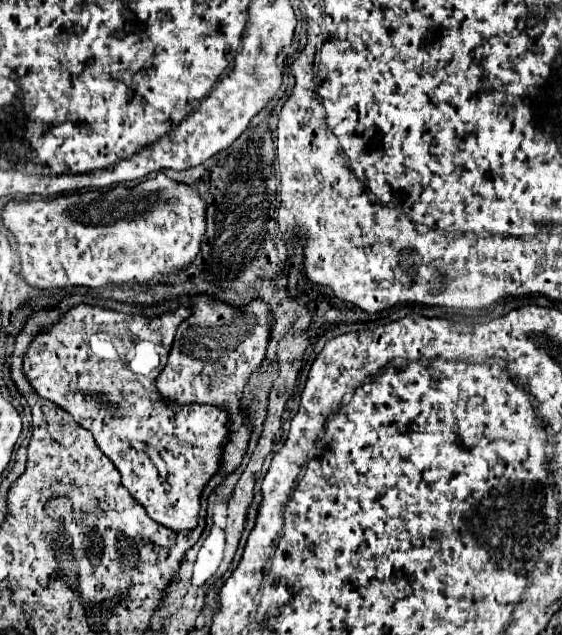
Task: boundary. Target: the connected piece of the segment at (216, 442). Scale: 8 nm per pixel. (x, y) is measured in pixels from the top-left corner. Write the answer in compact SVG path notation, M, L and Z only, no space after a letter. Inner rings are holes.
M81 303L81 305L71 307L71 309L65 313L65 317L61 317L61 319L59 319L57 323L53 323L49 329L37 333L37 335L33 337L33 341L29 343L29 349L27 349L25 357L23 357L23 373L25 373L27 381L31 383L31 387L33 387L43 399L53 401L55 405L59 405L61 409L65 409L67 413L71 413L73 419L75 419L81 427L85 427L85 429L89 429L89 431L93 433L93 439L95 439L97 447L111 459L111 463L113 463L113 465L117 467L117 471L121 473L123 487L145 507L147 515L149 515L153 521L157 521L159 525L163 525L163 527L167 527L167 529L171 529L171 531L191 531L191 529L197 527L199 507L201 507L201 505L199 505L199 499L201 499L203 487L205 487L205 483L219 471L219 465L221 465L221 459L223 459L223 447L231 441L231 437L229 437L229 427L227 427L227 423L229 423L229 411L227 411L225 407L213 407L213 405L171 405L171 401L165 401L165 399L159 395L157 387L155 387L155 379L157 379L157 375L163 371L163 367L151 371L149 375L135 375L135 373L129 369L129 353L131 353L131 349L135 347L135 343L137 343L139 339L149 339L149 341L153 339L153 343L157 345L159 355L163 357L163 363L165 363L165 357L167 357L167 353L171 351L171 345L173 345L177 327L179 327L179 323L185 321L189 315L191 315L191 309L189 309L189 307L179 307L177 311L161 313L161 315L155 315L155 317L147 317L147 315L129 315L129 313L119 313L119 311L113 311L113 309L105 309L105 307ZM93 335L103 335L103 337L105 337L105 343L103 343L105 347L91 349L91 337L93 337ZM85 389L93 389L93 391L85 397ZM157 461L163 463L163 479L161 479L161 473L159 473L159 469L157 469Z

